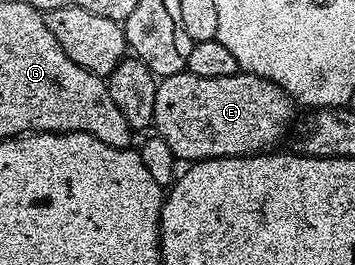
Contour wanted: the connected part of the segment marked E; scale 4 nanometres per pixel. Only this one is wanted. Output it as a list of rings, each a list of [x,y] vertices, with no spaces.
[[[188,69],[175,73],[174,75],[164,76],[157,84],[155,93],[155,109],[153,110],[153,127],[156,134],[172,149],[174,156],[178,160],[196,161],[198,159],[222,159],[223,157],[235,157],[236,155],[259,155],[269,153],[274,150],[273,147],[285,135],[285,130],[289,127],[289,122],[293,119],[293,107],[295,100],[293,96],[286,93],[279,85],[272,83],[270,79],[264,79],[252,73],[238,73],[231,77],[199,77],[192,75]]]

